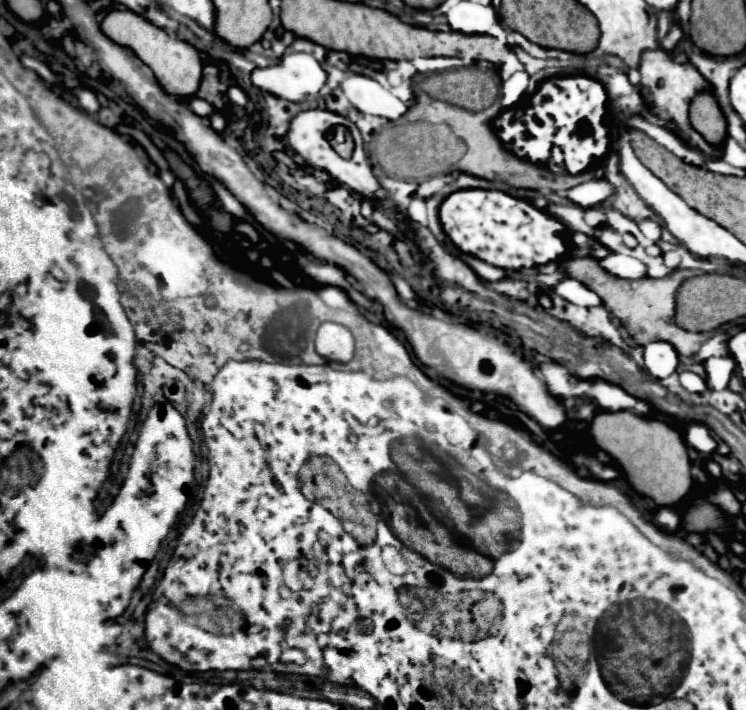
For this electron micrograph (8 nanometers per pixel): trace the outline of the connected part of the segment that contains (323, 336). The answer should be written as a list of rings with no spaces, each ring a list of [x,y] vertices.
[[[323,323],[315,337],[317,353],[335,363],[347,363],[353,359],[353,335],[339,323]]]

